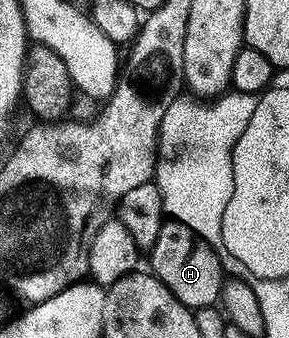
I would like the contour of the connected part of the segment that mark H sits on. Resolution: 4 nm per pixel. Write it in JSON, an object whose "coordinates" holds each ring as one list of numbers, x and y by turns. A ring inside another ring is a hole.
{"coordinates":[[174,221,164,222,156,243,149,250,149,256,151,256,150,274,156,275,165,285,165,289,169,289,173,297,177,297,177,301,192,309,213,307,220,302,225,282,224,260,220,252,212,244,205,242,189,225]]}

